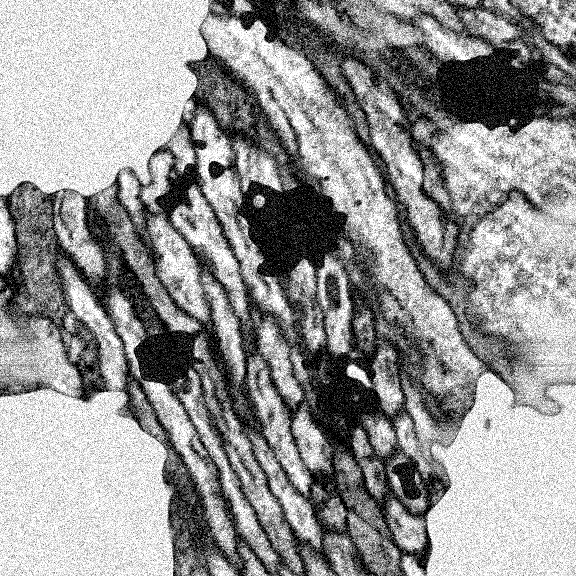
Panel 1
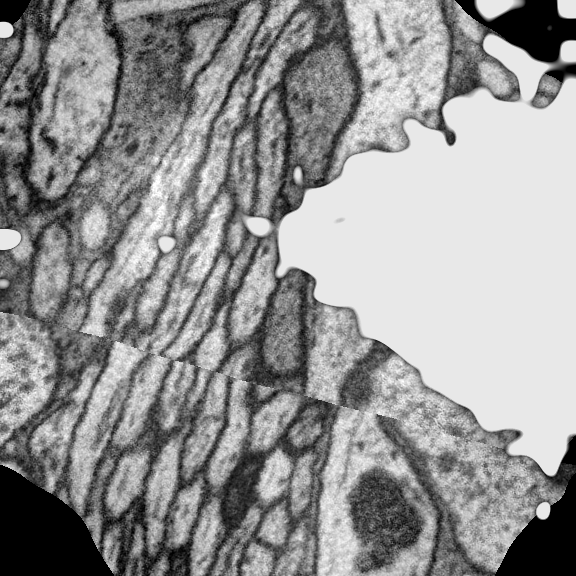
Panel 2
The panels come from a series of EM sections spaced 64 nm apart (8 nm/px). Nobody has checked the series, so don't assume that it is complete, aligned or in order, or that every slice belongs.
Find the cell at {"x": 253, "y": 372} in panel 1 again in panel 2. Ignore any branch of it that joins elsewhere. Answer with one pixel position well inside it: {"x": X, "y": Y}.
{"x": 182, "y": 516}

